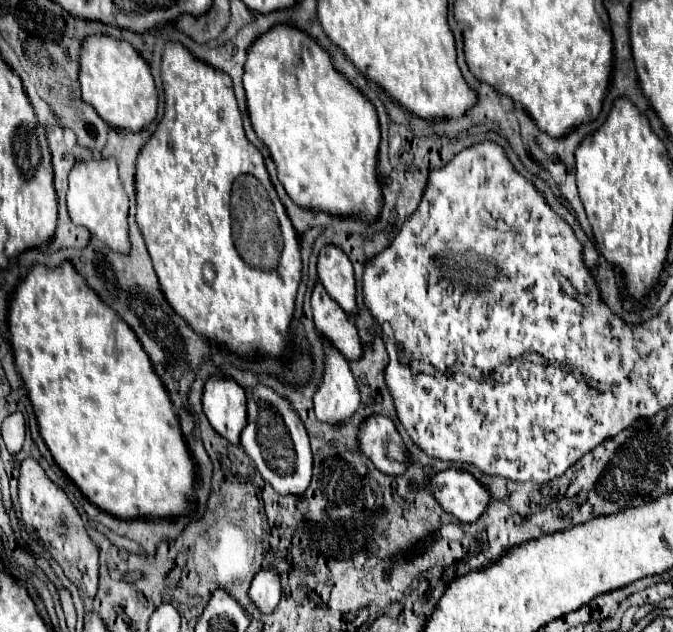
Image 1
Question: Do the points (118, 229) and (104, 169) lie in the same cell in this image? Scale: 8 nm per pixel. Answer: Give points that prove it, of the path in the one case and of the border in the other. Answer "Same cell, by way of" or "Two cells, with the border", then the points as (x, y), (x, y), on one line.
Same cell, by way of (114, 224)

